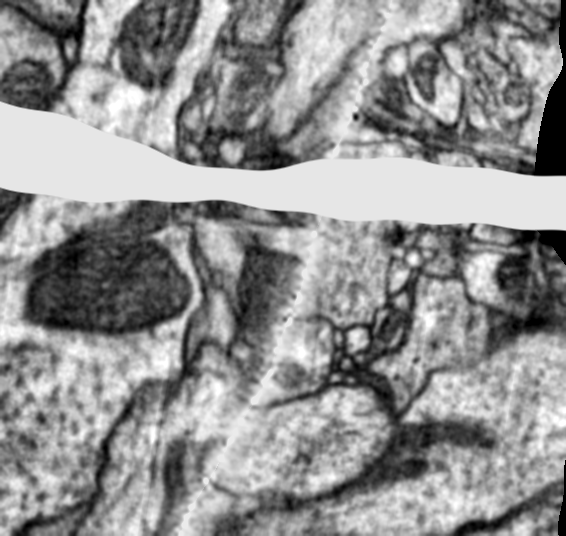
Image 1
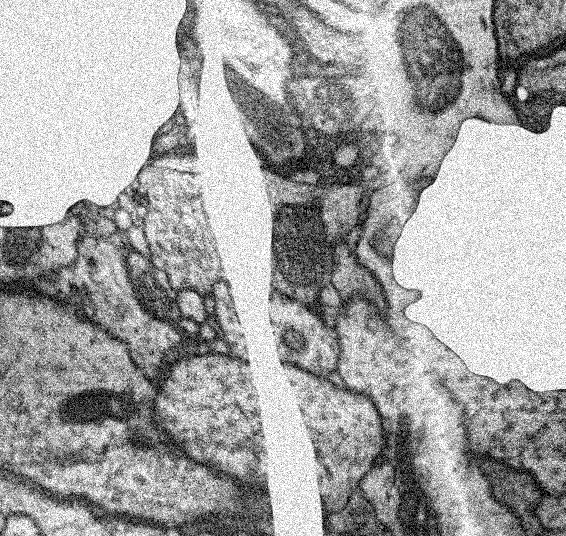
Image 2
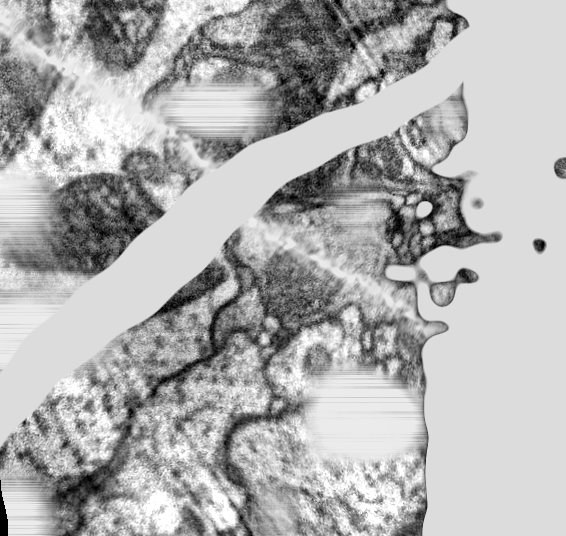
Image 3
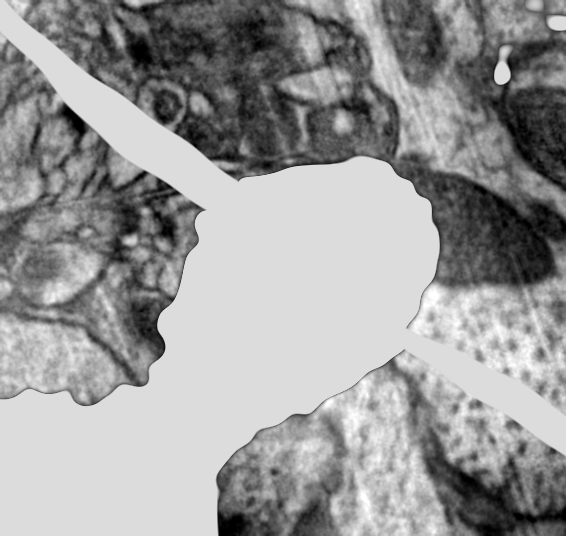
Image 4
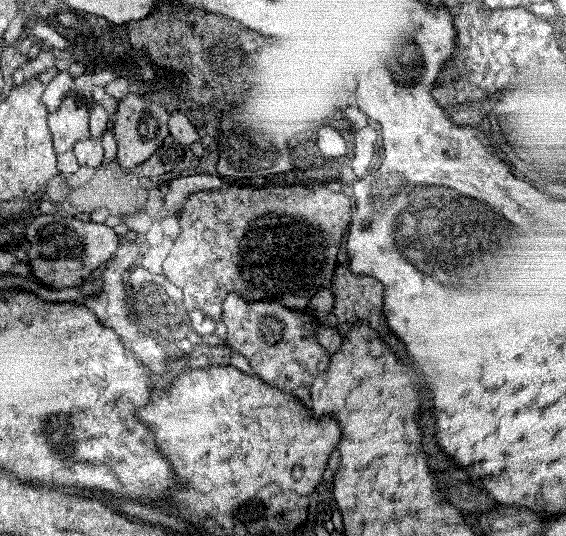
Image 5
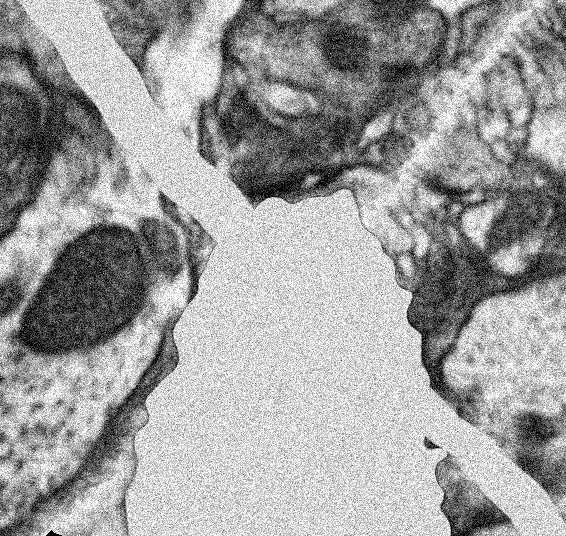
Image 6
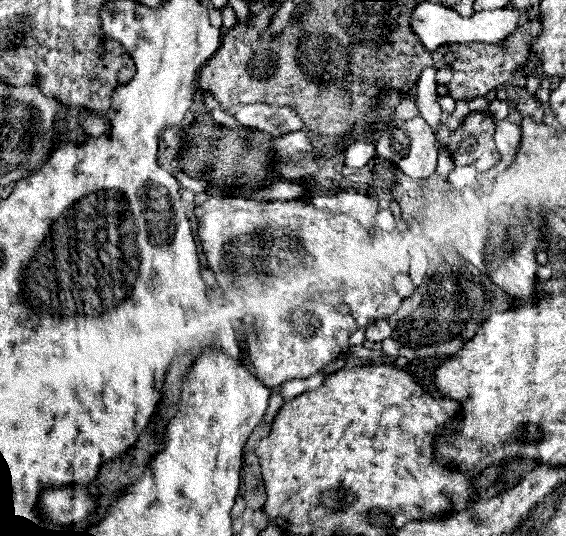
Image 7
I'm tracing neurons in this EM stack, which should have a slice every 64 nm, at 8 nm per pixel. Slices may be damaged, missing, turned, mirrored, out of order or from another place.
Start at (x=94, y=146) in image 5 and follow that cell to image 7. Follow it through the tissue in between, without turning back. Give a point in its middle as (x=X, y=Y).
(x=463, y=176)

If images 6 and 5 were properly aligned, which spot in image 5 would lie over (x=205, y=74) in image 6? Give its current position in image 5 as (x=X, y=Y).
(x=376, y=103)

